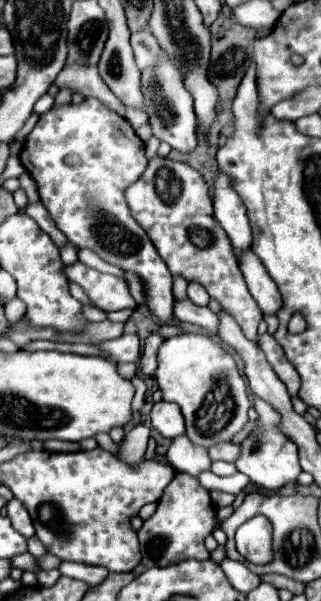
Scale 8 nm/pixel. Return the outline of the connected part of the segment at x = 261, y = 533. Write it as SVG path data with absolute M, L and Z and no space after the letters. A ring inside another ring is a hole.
M254 516L239 527L235 535L238 552L252 564L272 560L272 524L264 516Z

